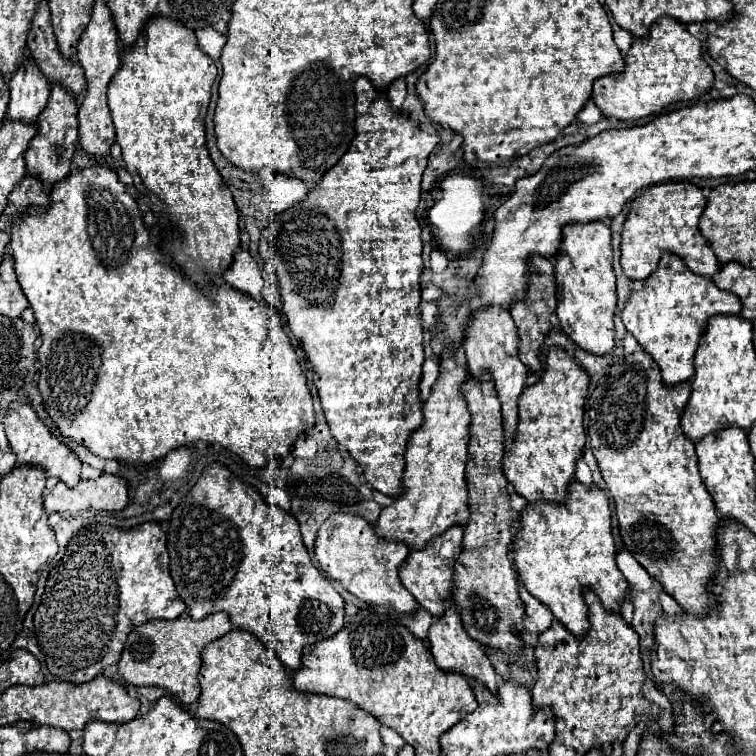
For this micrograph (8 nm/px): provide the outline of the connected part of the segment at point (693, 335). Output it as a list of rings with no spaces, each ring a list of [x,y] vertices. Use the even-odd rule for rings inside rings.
[[[664,253],[658,269],[644,281],[644,289],[630,295],[622,321],[642,349],[658,363],[664,385],[674,387],[694,377],[694,353],[708,321],[716,315],[740,315],[740,311],[738,297],[718,289],[712,279],[692,273],[680,257]]]

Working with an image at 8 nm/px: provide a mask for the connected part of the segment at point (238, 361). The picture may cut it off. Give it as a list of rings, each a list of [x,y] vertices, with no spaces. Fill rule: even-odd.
[[[96,165],[90,169],[82,169],[80,173],[70,173],[68,179],[52,187],[48,209],[24,215],[16,223],[16,227],[12,227],[10,247],[18,283],[22,285],[22,291],[30,301],[30,307],[34,309],[36,325],[42,337],[42,345],[38,349],[38,387],[44,401],[44,409],[64,437],[84,445],[96,457],[112,457],[128,465],[152,465],[162,461],[170,451],[178,447],[194,445],[196,441],[208,441],[220,443],[222,447],[230,449],[232,453],[242,457],[250,467],[264,467],[270,455],[290,455],[298,437],[306,435],[314,427],[314,399],[306,385],[306,375],[298,365],[296,351],[290,345],[288,335],[280,327],[278,313],[266,303],[254,301],[252,297],[228,287],[225,283],[214,284],[210,289],[196,287],[182,269],[170,257],[160,255],[158,247],[150,241],[136,201],[128,195],[126,187],[120,183],[114,171]]]

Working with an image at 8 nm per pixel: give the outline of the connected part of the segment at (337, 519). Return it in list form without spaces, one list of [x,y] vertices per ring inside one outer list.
[[[356,515],[328,517],[316,537],[316,559],[330,579],[336,579],[360,601],[376,607],[392,607],[400,615],[412,615],[418,609],[416,599],[400,583],[400,565],[406,561],[408,553],[410,549],[406,545],[376,537],[370,523]]]

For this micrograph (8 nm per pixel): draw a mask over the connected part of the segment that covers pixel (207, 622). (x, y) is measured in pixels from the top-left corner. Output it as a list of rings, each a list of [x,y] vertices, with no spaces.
[[[212,613],[204,621],[192,621],[190,617],[178,617],[172,621],[150,621],[138,625],[128,635],[122,659],[118,663],[118,675],[124,683],[134,687],[160,687],[172,693],[174,699],[184,705],[192,705],[200,697],[198,669],[202,665],[200,653],[206,645],[226,635],[232,629],[230,617],[226,613]]]

